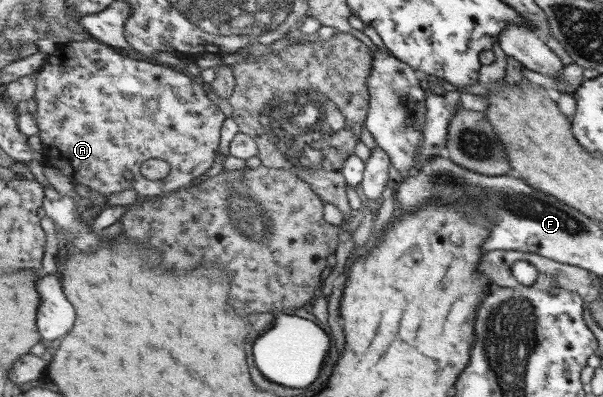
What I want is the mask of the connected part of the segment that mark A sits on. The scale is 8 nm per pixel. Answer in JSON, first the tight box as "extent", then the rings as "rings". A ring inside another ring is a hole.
{"extent":[32,36,227,197],"rings":[[[86,36],[57,44],[56,51],[46,56],[34,80],[37,109],[32,116],[36,120],[41,150],[46,157],[42,163],[50,164],[55,172],[71,182],[89,186],[104,197],[127,189],[134,189],[137,196],[177,192],[205,175],[217,159],[221,127],[227,117],[209,99],[205,87],[195,83],[193,75],[179,73],[153,60],[131,59],[119,48],[92,41],[90,36]],[[152,159],[169,161],[170,174],[162,182],[147,179],[142,174],[143,165]]]}

